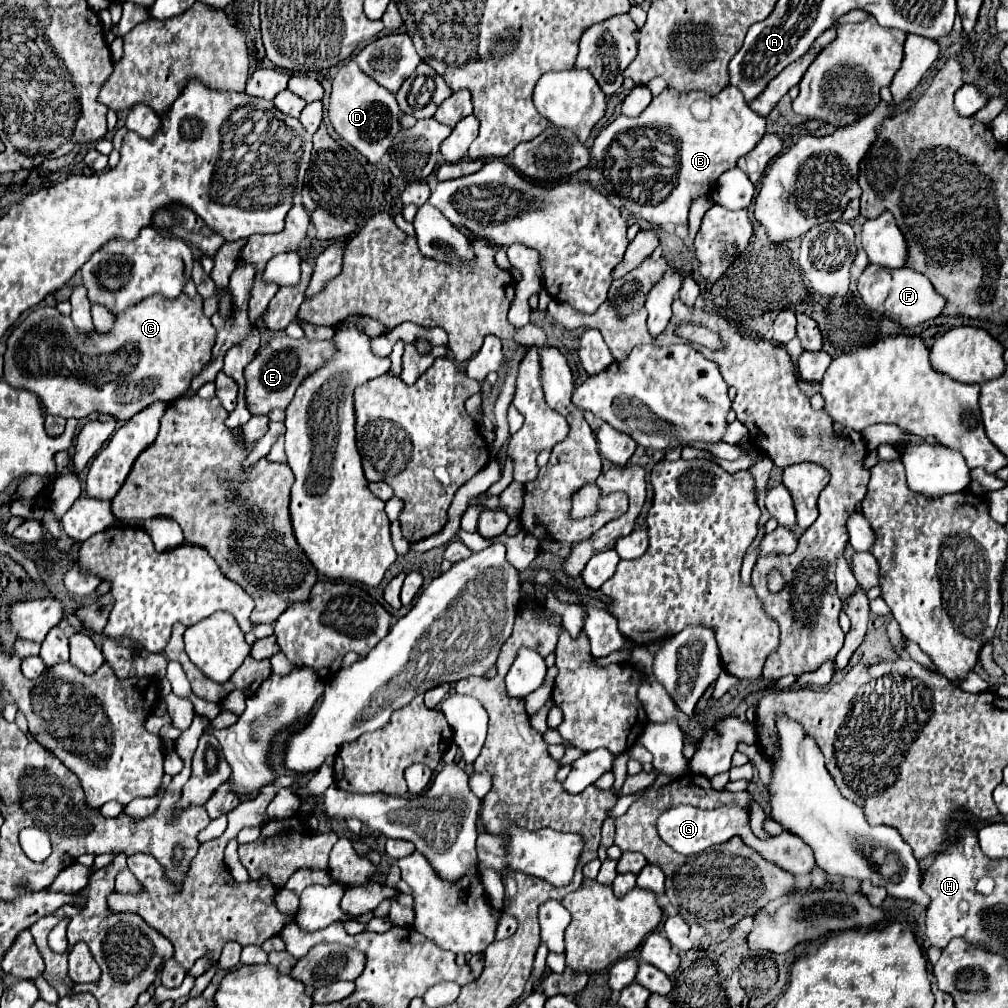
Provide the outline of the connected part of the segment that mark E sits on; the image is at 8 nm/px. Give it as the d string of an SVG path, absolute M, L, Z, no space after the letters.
M287 335L275 337L267 347L259 349L255 359L245 367L247 377L247 407L253 415L267 415L273 409L287 409L295 389L303 383L305 377L321 369L335 353L335 345L329 341L309 341L309 339L291 339Z

